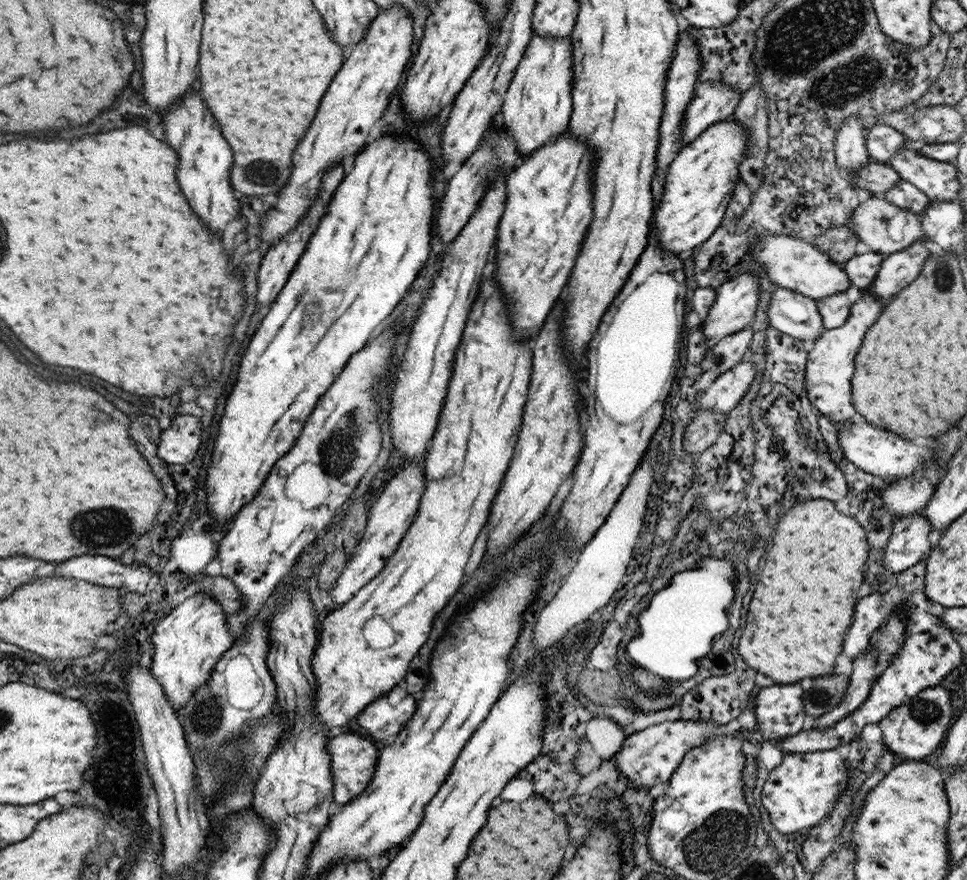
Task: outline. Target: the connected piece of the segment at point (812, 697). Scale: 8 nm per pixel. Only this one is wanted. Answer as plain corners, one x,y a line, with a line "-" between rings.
837,674
828,678
815,678
812,688
803,691
806,715
822,716
836,708
845,697
849,676

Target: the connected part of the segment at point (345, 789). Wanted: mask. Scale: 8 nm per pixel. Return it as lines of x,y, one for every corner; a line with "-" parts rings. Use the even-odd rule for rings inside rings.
339,732
331,737
328,744
328,751
332,757
333,785
336,786
333,801
346,805
354,801
358,794
366,790
374,777
374,769
379,757
379,746
367,736
360,736
354,733

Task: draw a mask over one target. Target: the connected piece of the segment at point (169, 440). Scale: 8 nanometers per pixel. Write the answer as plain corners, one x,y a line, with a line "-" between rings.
178,415
162,431
157,453
170,464
192,462
202,442
202,424
194,415

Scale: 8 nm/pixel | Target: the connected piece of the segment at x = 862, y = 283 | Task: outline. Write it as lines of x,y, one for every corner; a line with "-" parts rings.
871,251
856,254
850,260
847,260
844,266
850,279
850,286
861,290
868,289
874,282
885,257
885,255

